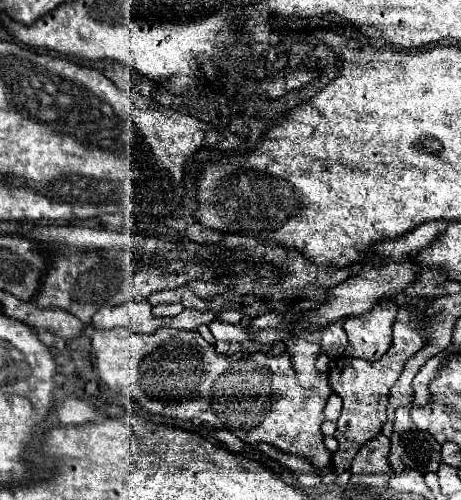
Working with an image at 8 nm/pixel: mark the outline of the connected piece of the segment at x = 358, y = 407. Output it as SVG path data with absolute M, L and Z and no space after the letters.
M421 320L395 322L393 324L393 346L387 350L387 354L381 360L369 362L369 360L349 358L349 356L339 356L339 358L331 360L329 382L331 382L331 388L335 390L335 394L339 394L343 400L343 412L337 420L337 432L335 432L335 438L339 442L339 458L337 458L339 462L333 466L335 474L349 470L353 452L359 446L363 446L367 440L371 440L373 436L381 434L381 428L387 422L387 416L385 416L387 394L389 394L391 386L395 384L395 380L401 376L405 362L419 348L423 348L423 344L427 344L427 330Z

